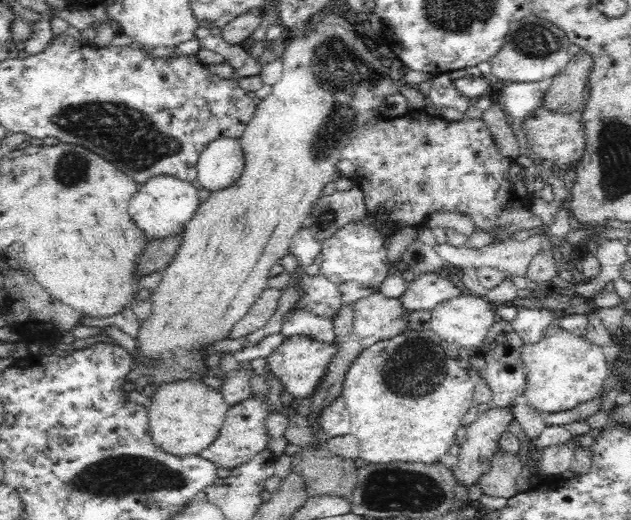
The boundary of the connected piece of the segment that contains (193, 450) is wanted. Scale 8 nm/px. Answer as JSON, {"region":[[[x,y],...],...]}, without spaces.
{"region":[[[201,379],[176,380],[176,382],[170,382],[170,384],[158,386],[147,406],[152,441],[162,452],[177,456],[198,455],[202,450],[210,447],[214,440],[219,438],[229,410],[223,394],[219,390],[207,386]]]}

